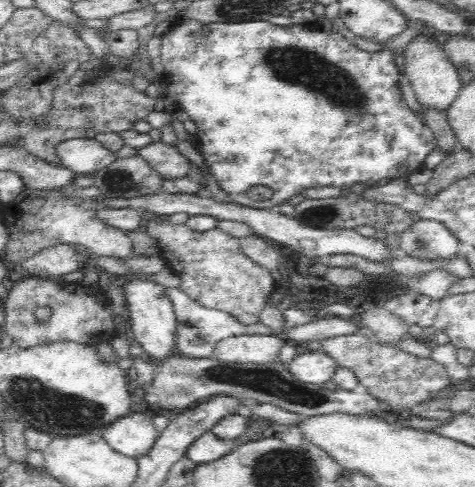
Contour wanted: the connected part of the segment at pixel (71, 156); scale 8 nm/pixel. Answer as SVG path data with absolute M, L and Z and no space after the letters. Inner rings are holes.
M95 138L67 139L55 145L62 167L75 173L89 173L111 165L118 158Z

